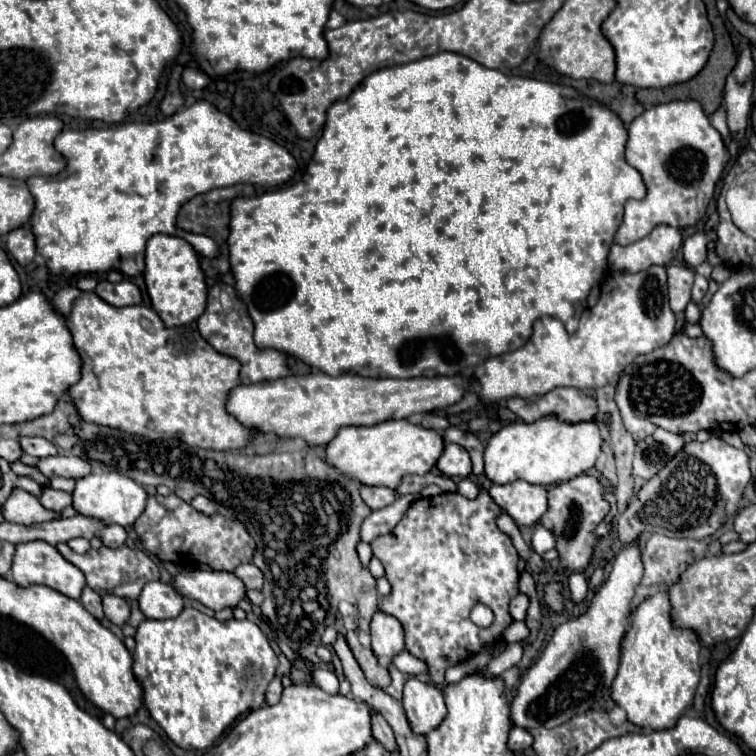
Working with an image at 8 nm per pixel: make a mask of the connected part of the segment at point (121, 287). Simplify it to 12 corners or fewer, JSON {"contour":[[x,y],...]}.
{"contour":[[124,279],[100,281],[96,295],[106,303],[140,305],[140,289]]}

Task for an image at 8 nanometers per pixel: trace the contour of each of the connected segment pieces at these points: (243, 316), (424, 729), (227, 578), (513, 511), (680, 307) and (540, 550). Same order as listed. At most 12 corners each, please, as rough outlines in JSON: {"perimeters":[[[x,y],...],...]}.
{"perimeters":[[[232,285],[210,287],[198,331],[242,365],[242,385],[290,373],[284,353],[252,341]],[[410,677],[404,711],[414,735],[446,717],[442,691]],[[188,571],[172,577],[184,599],[214,611],[236,607],[244,583],[228,571]],[[528,481],[492,485],[490,497],[518,527],[546,513],[546,489]],[[668,265],[670,309],[682,313],[690,301],[694,271]],[[536,525],[532,547],[538,555],[556,547],[556,535]]]}

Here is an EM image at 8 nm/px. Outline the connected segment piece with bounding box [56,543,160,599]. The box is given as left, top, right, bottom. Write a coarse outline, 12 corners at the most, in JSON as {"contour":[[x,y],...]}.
{"contour":[[126,545],[60,555],[76,565],[90,589],[138,599],[158,581],[150,555]]}

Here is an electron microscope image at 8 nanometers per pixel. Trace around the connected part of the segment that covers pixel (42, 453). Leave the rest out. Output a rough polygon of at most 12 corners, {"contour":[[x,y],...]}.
{"contour":[[20,437],[28,455],[38,459],[58,453],[52,441],[42,437]]}

